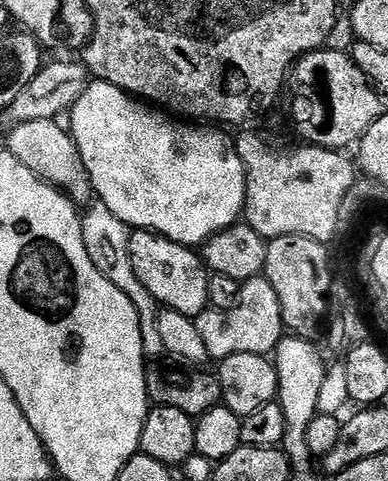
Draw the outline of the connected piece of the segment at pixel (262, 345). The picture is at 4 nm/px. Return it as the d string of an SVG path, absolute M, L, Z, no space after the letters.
M264 276L253 278L242 285L239 304L227 311L222 326L209 326L209 317L208 313L198 314L195 321L203 335L203 344L207 344L207 352L213 360L235 356L235 352L272 355L286 333L283 308L279 308L279 296L275 296L275 288L271 288Z

